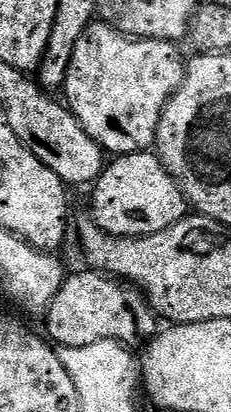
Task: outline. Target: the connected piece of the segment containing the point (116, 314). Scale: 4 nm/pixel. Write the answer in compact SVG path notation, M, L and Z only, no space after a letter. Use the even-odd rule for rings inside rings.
M87 271L69 275L61 284L46 312L47 335L60 348L81 348L103 340L115 340L125 346L138 343L140 336L151 330L154 321L145 297L135 287L125 287L99 271ZM123 287L128 289L124 292Z

